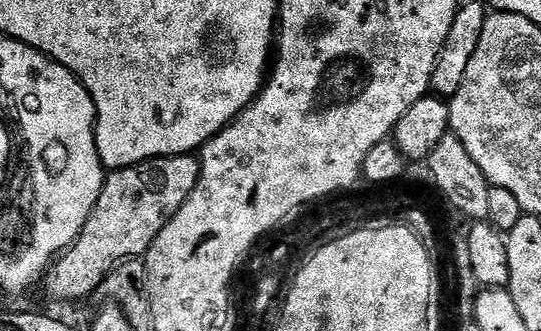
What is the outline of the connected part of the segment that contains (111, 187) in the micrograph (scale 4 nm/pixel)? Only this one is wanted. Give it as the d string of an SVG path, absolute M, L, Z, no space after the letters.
M172 154L170 158L148 158L146 162L137 162L134 166L124 166L122 170L112 171L99 192L95 208L91 208L91 216L87 216L87 224L83 224L79 236L69 245L68 250L49 267L43 279L46 296L57 302L77 302L88 294L96 295L113 267L121 262L144 259L155 236L163 232L175 212L183 208L187 196L191 196L191 192L197 187L198 169L199 162L193 154Z

